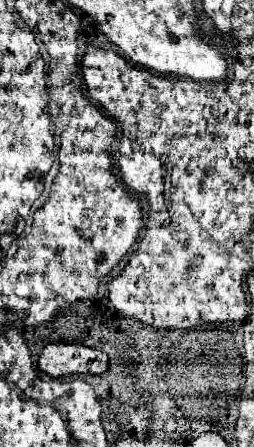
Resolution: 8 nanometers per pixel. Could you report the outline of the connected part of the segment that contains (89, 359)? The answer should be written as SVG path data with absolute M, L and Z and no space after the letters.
M48 343L38 357L40 371L50 377L100 375L108 369L108 357L100 349L74 343Z

